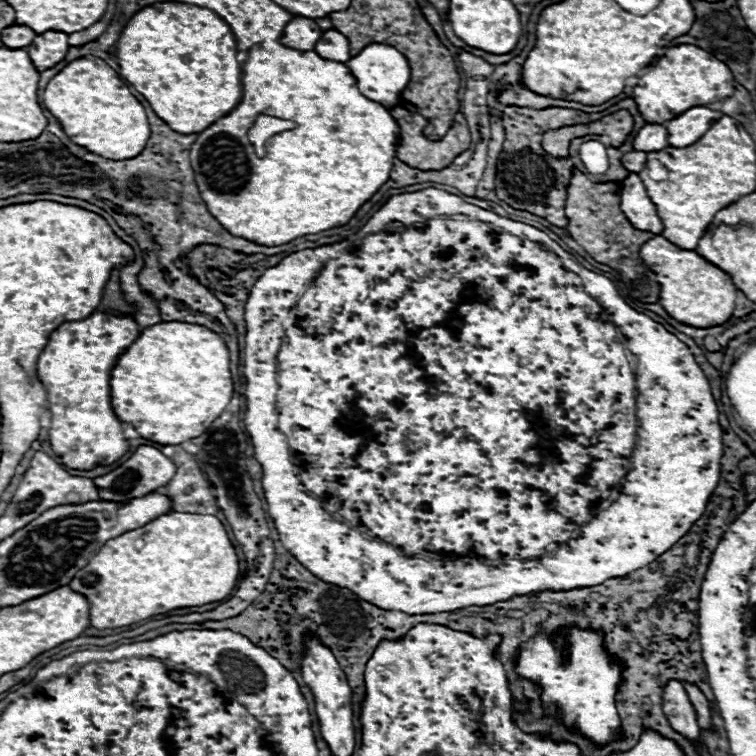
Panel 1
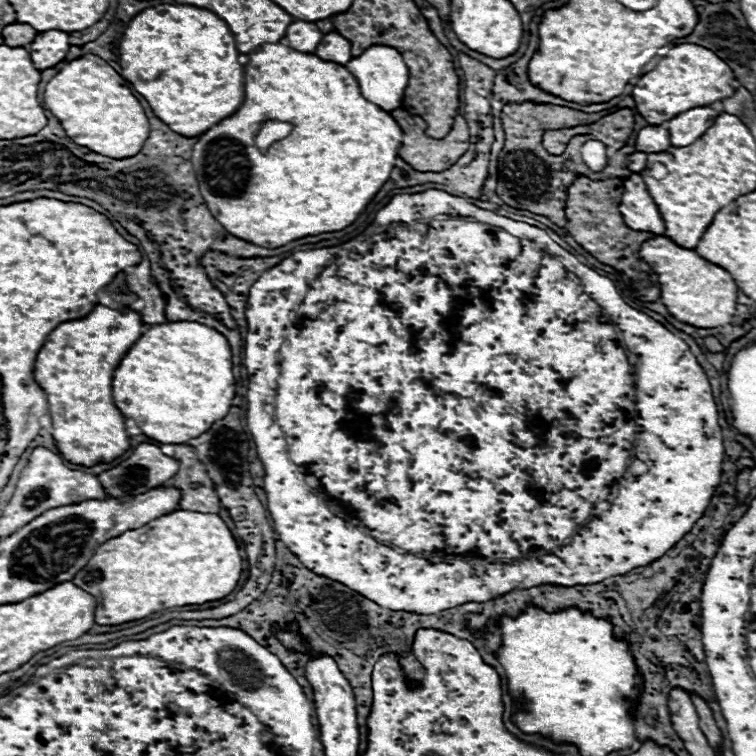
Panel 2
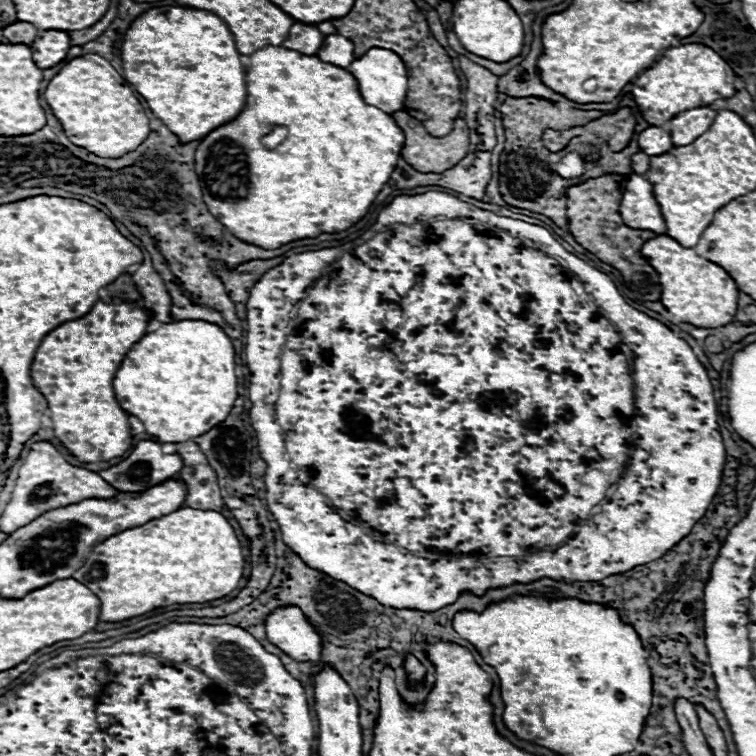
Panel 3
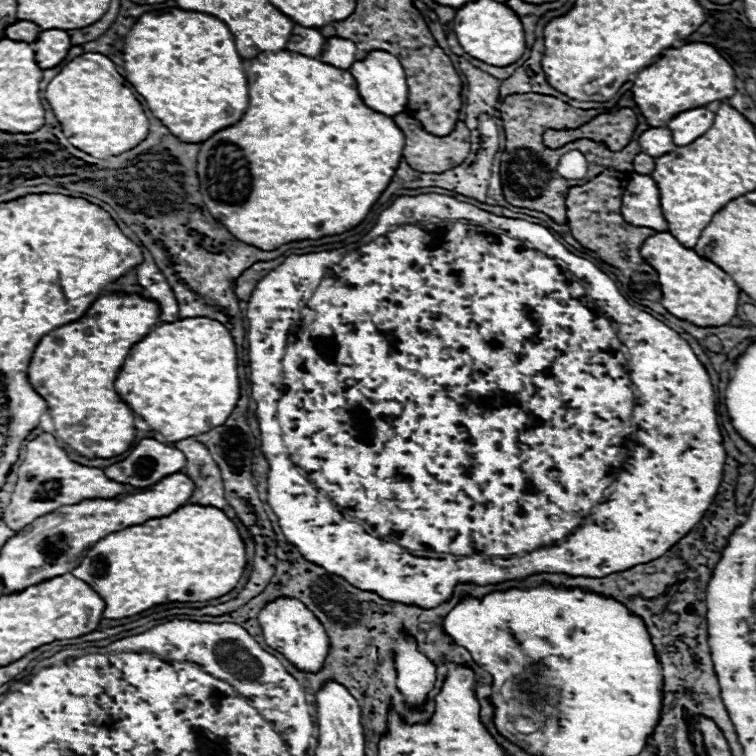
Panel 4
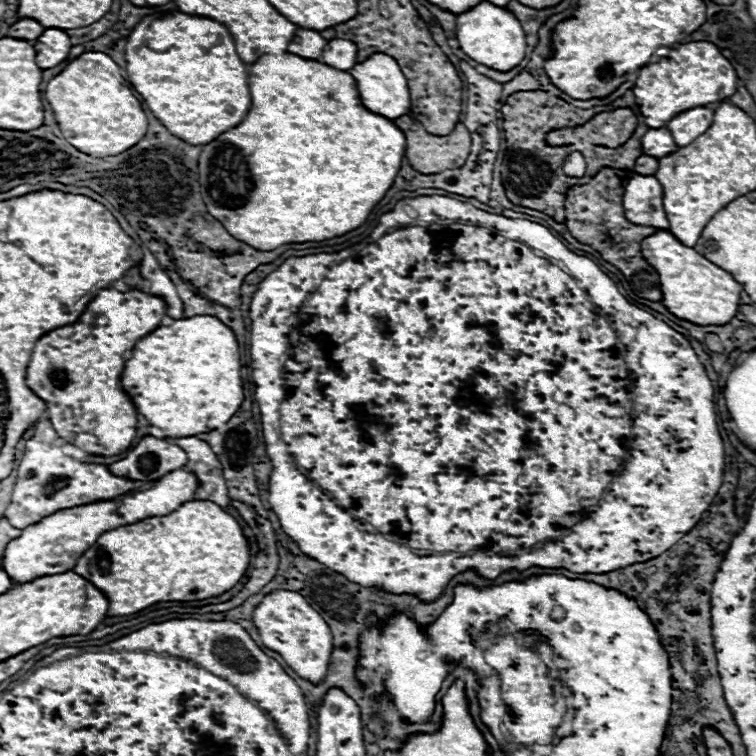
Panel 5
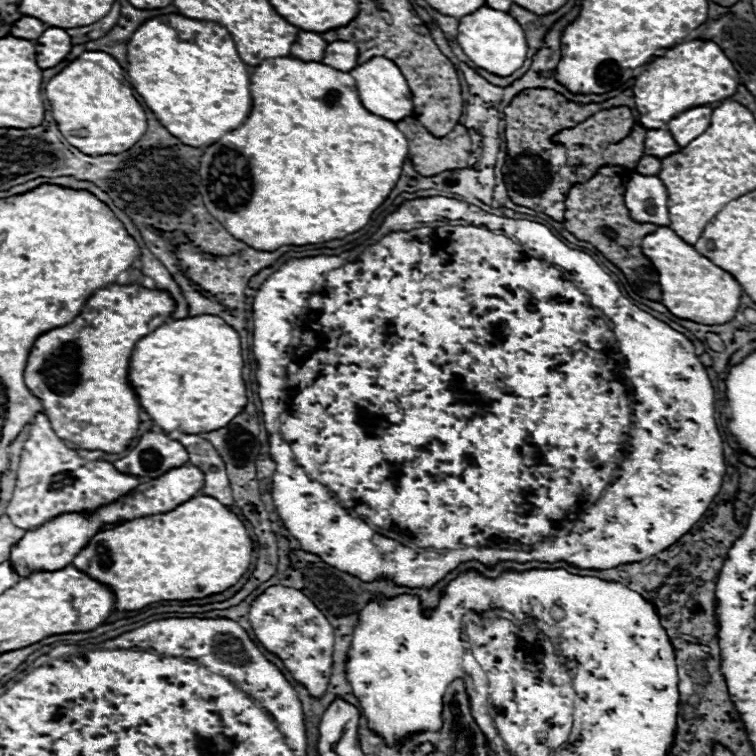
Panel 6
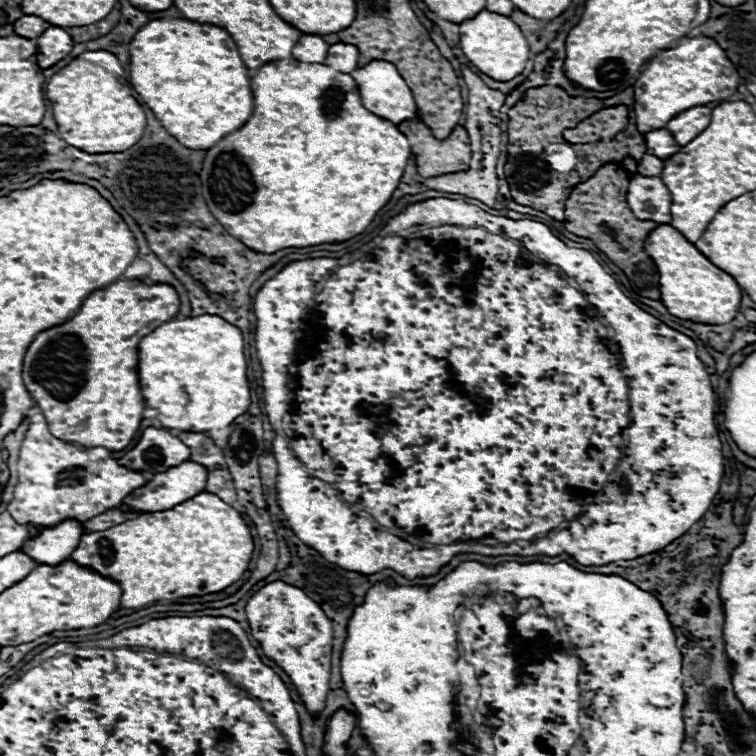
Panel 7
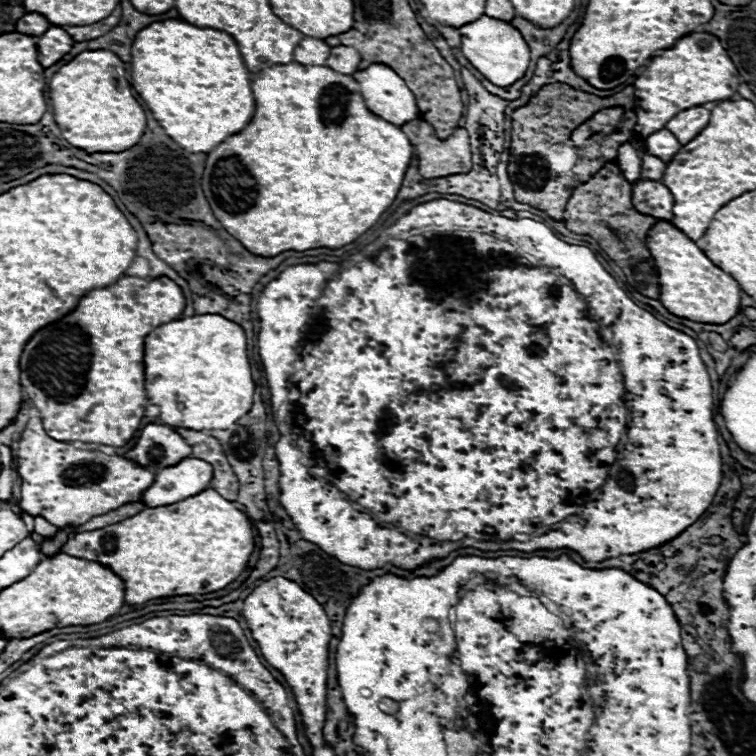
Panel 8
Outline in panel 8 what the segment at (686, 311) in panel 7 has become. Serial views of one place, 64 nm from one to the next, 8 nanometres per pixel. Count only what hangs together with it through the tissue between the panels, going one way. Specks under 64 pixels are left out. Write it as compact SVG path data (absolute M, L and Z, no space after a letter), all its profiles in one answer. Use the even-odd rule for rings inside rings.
M658 220L656 226L648 230L646 246L656 260L660 274L660 302L668 308L668 312L704 324L724 324L738 314L742 292L738 282L710 262L696 242L686 238L684 232L676 230L676 226Z

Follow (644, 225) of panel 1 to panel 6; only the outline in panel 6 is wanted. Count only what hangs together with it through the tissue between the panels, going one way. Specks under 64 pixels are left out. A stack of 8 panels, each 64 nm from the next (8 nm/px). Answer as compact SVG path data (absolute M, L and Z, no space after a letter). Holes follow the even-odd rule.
M632 172L624 202L636 222L652 222L656 226L668 226L668 192L658 176L642 176Z

